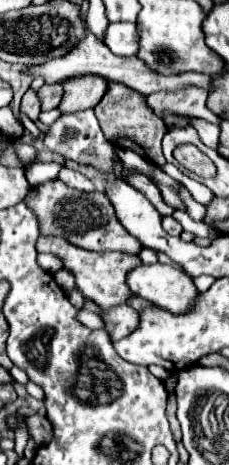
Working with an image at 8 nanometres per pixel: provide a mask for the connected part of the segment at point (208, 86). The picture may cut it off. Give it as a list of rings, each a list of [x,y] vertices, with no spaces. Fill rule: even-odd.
[[[87,30],[87,38],[85,42],[79,42],[75,46],[75,50],[71,50],[69,54],[61,56],[61,58],[53,58],[53,60],[47,60],[45,64],[37,64],[37,66],[27,66],[23,70],[25,74],[33,76],[33,78],[43,78],[45,84],[61,84],[65,80],[71,80],[71,78],[79,78],[79,76],[89,76],[89,74],[97,74],[101,76],[103,80],[107,82],[119,82],[119,84],[125,84],[127,88],[131,90],[137,90],[141,92],[143,96],[149,96],[153,92],[177,92],[177,90],[183,90],[183,88],[189,88],[189,86],[195,86],[195,88],[203,88],[207,92],[213,90],[213,78],[209,74],[201,74],[201,72],[181,72],[181,74],[159,74],[155,70],[151,70],[143,60],[139,58],[117,58],[103,42],[99,42],[89,30]]]

